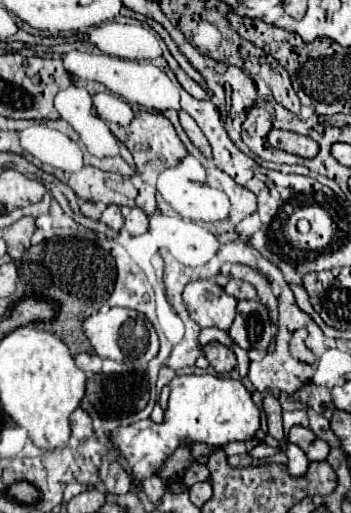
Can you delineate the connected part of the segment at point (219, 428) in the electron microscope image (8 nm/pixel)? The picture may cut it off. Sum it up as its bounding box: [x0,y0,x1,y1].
[111,373,261,481]

